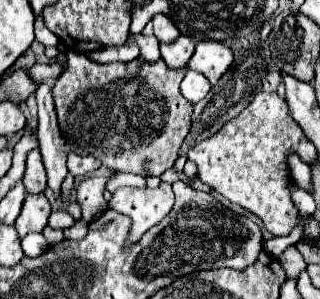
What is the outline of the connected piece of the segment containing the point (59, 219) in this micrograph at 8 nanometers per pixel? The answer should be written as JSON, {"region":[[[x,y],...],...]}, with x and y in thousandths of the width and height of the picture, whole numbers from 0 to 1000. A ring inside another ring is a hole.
{"region":[[[172,706],[153,726],[153,753],[166,766],[209,766],[209,759],[222,759],[222,746],[234,746],[234,732],[209,706]]]}

